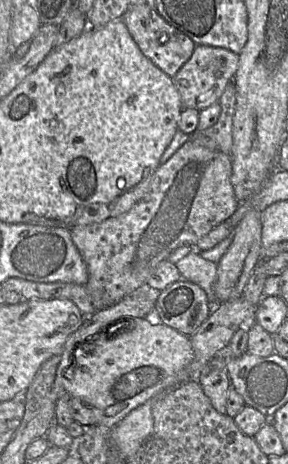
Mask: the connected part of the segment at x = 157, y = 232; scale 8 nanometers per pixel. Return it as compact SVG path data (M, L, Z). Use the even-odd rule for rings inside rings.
M188 140L166 163L159 165L144 197L130 210L100 223L72 228L72 240L87 265L88 281L85 287L93 305L102 310L117 304L125 296L147 284L153 270L160 262L167 260L172 251L184 245L196 246L201 238L228 220L240 205L234 194L231 177L230 155Z

